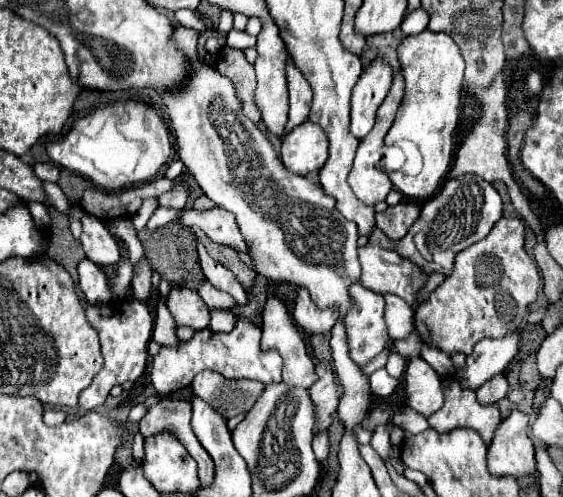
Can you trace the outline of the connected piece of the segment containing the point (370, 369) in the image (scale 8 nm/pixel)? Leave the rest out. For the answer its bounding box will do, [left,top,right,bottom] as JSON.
[363,349,390,376]

